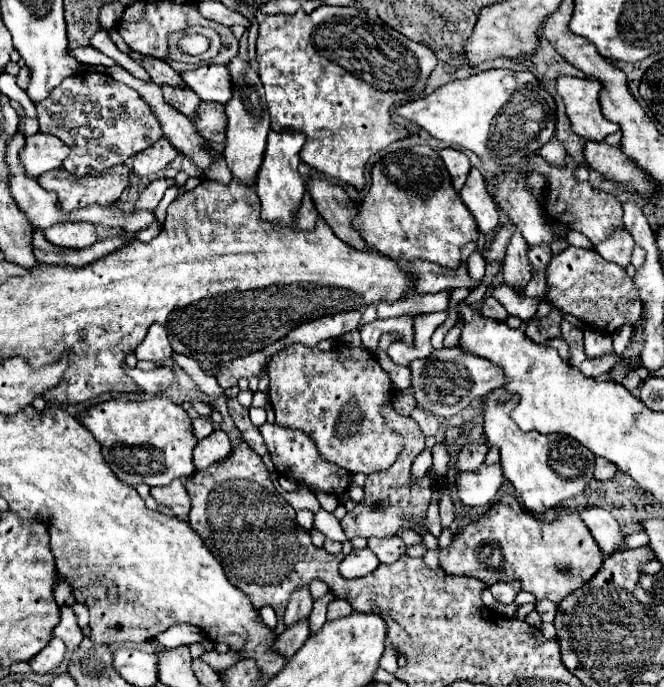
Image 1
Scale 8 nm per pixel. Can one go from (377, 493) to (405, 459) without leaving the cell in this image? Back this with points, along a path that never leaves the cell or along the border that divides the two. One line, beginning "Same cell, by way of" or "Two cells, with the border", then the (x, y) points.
Same cell, by way of (381, 496), (384, 489)

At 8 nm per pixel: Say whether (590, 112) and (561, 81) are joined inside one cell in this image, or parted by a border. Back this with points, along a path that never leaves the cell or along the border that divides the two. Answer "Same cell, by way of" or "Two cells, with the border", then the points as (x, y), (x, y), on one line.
Same cell, by way of (579, 104)

